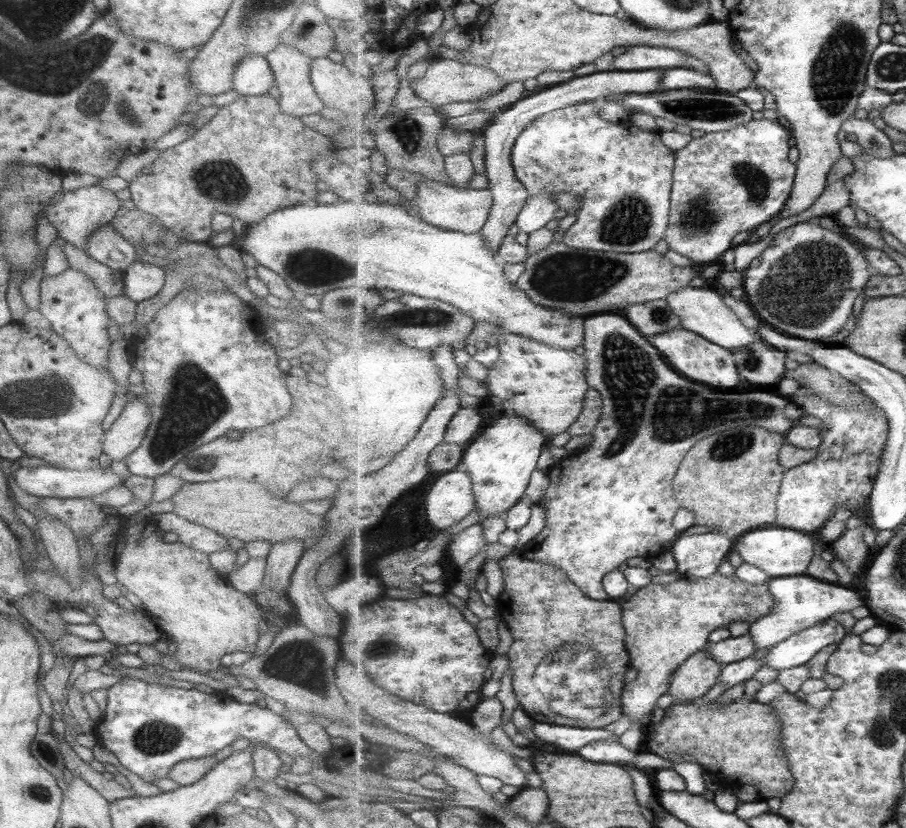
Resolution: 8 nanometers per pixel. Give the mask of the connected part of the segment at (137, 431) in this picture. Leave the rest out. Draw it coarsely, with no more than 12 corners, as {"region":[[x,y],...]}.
{"region":[[129,396],[102,438],[110,462],[126,458],[145,436],[150,408]]}

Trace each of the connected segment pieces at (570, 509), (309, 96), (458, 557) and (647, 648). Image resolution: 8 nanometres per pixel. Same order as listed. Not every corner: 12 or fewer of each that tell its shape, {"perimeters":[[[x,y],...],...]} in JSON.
{"perimeters":[[[586,318],[601,420],[547,471],[524,558],[588,598],[672,549],[700,440],[786,436],[789,398],[683,378],[627,318]],[[279,43],[265,56],[279,110],[326,113],[310,82],[312,58]],[[481,523],[454,537],[448,552],[458,568],[485,549]],[[736,574],[639,589],[622,603],[639,676],[624,716],[651,724],[709,634],[773,614],[769,584]]]}

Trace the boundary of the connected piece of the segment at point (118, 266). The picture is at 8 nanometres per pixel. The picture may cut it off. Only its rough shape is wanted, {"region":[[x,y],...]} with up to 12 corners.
{"region":[[109,223],[90,234],[85,252],[122,273],[135,246]]}

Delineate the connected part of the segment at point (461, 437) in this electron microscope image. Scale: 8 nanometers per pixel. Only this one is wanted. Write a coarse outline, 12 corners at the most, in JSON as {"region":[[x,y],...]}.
{"region":[[461,408],[444,442],[466,448],[483,428],[477,408]]}

